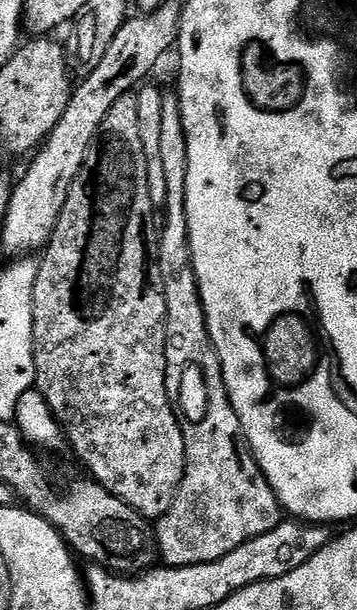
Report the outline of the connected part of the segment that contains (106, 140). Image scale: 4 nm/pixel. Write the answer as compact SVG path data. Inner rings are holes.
M134 92L120 96L120 100L116 100L116 104L112 104L112 112L108 112L108 116L104 116L104 124L100 124L98 134L94 138L93 144L90 145L90 151L82 165L82 171L76 176L76 180L68 192L68 200L60 212L60 220L56 224L53 236L50 238L50 245L46 247L38 262L38 275L36 276L36 288L34 289L34 359L36 360L36 376L34 377L34 381L36 383L36 389L44 396L48 408L54 413L54 419L56 419L59 426L61 426L68 446L74 449L75 456L90 469L90 471L88 471L89 477L93 479L93 481L101 484L104 488L108 488L108 492L112 492L112 496L124 500L124 504L128 504L132 507L137 514L142 514L147 520L157 520L170 511L172 504L176 500L176 492L184 480L184 472L186 471L186 449L184 448L182 429L178 423L177 416L174 414L174 405L170 403L168 388L166 387L166 297L164 296L164 276L155 273L152 278L152 238L146 235L146 225L149 224L150 217L154 214L154 202L156 202L156 198L155 195L151 194L148 188L148 164L144 156L144 144L140 140L140 115L136 109L137 99L138 95Z

